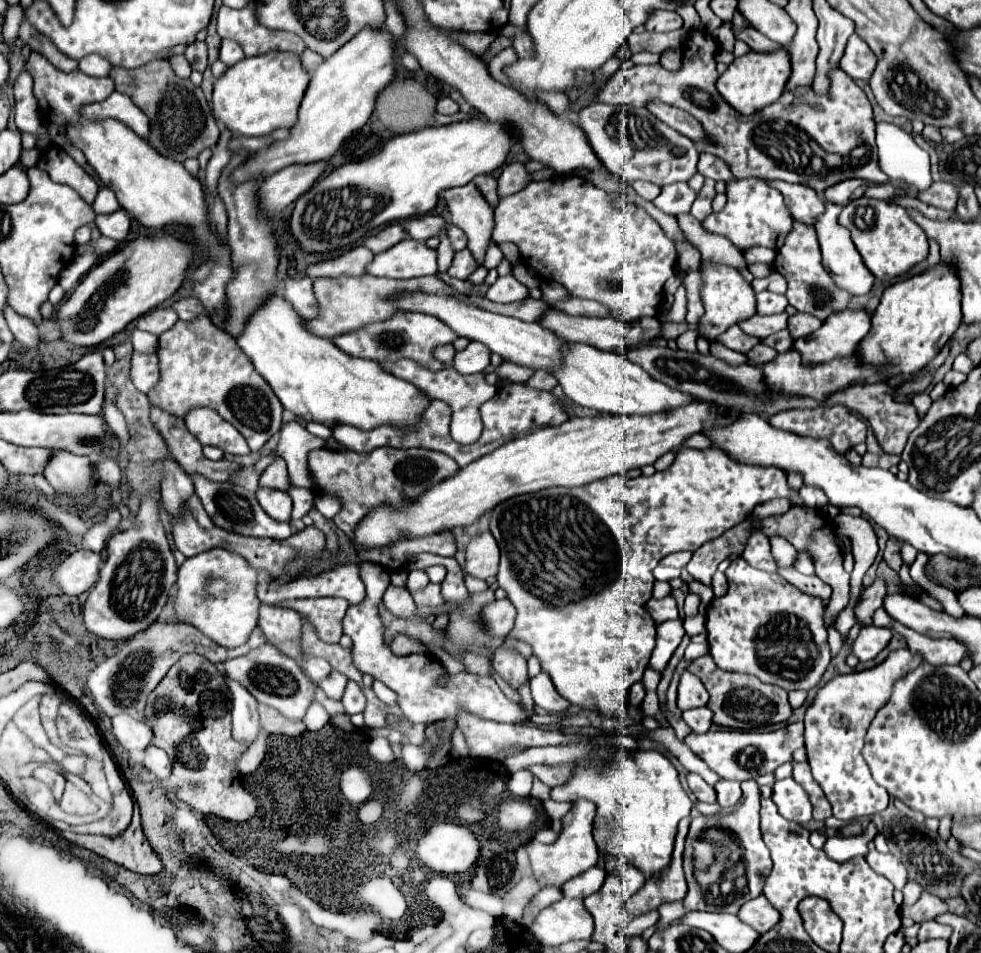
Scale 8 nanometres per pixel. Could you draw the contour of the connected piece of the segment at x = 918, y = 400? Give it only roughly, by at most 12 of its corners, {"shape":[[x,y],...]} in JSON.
{"shape":[[925,392],[913,394],[909,402],[915,406],[917,416],[925,418],[931,398]]}

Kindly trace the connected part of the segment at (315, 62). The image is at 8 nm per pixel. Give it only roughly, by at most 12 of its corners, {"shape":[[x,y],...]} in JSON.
{"shape":[[303,50],[299,58],[307,72],[313,70],[323,62],[317,52]]}

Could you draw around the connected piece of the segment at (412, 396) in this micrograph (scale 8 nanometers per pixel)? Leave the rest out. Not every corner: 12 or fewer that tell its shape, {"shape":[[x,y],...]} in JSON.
{"shape":[[281,292],[237,346],[297,418],[413,426],[429,398],[311,334]]}

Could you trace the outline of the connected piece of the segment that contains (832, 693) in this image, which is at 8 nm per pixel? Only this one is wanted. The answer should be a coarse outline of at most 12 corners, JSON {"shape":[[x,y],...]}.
{"shape":[[909,648],[837,674],[805,712],[805,748],[833,816],[887,808],[861,756],[893,684],[921,666]]}

